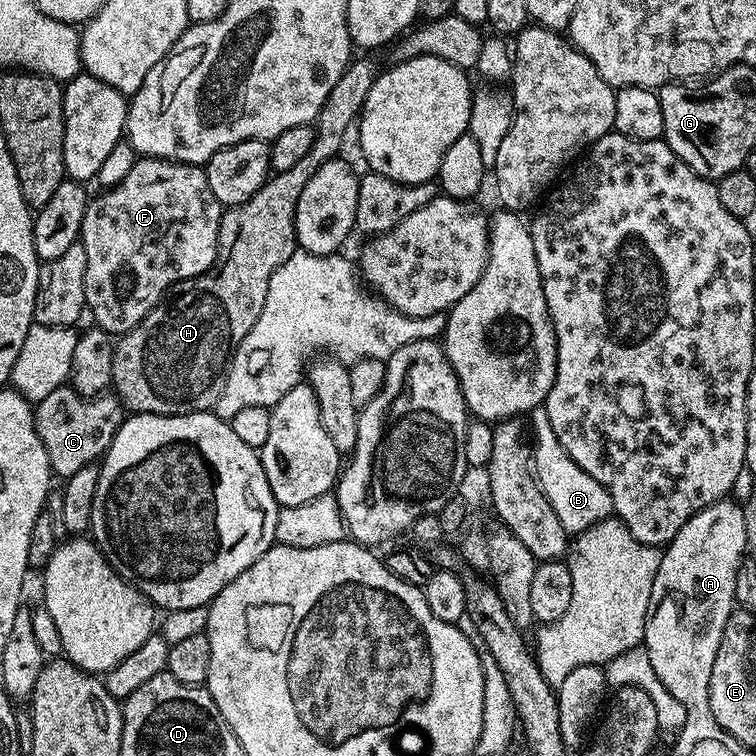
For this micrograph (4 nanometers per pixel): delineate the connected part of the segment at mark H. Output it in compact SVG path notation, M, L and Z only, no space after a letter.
M356 58L349 63L342 78L334 82L334 90L330 90L320 115L314 121L316 137L310 150L306 150L306 154L298 158L290 170L269 175L268 181L260 187L258 194L254 194L254 198L231 205L220 220L220 248L216 251L216 261L202 275L185 280L154 310L150 310L150 314L146 314L146 318L142 318L134 330L125 332L115 341L112 388L129 413L181 416L215 409L226 386L234 346L240 344L258 322L262 306L266 306L266 290L274 270L278 270L278 266L282 266L282 262L286 262L286 258L298 250L294 214L298 210L302 189L306 187L306 182L310 182L310 178L314 178L314 174L318 174L318 166L341 155L344 135L351 124L353 127L357 123L366 94L370 94L370 86L374 86L377 75L378 67L372 60Z

